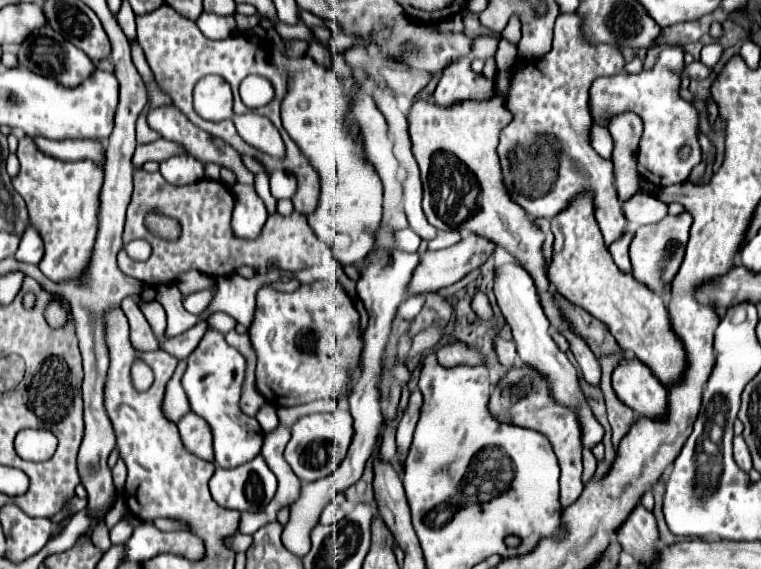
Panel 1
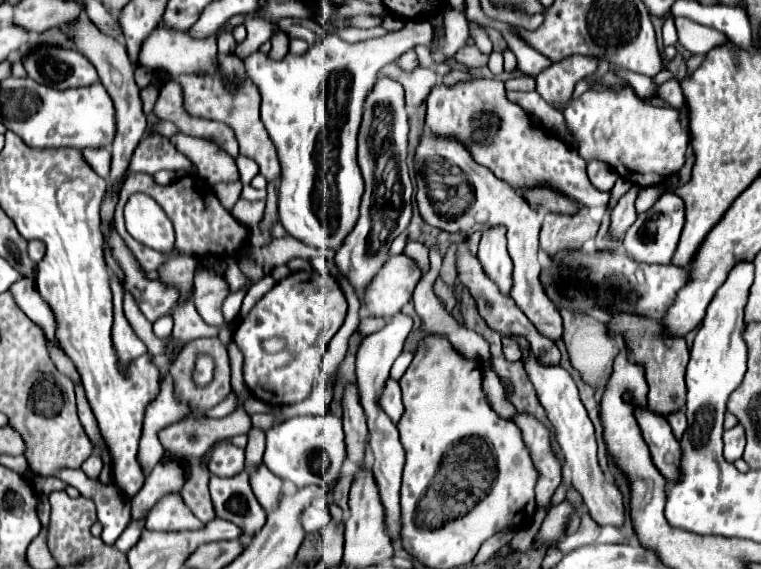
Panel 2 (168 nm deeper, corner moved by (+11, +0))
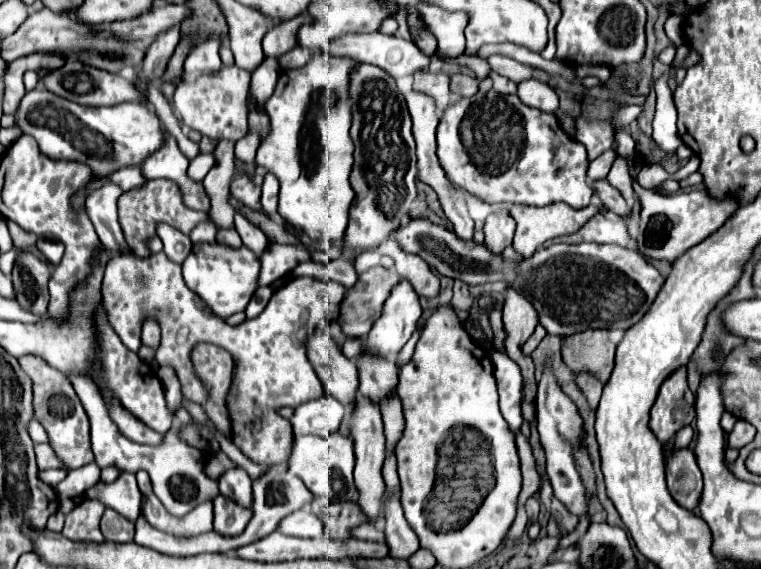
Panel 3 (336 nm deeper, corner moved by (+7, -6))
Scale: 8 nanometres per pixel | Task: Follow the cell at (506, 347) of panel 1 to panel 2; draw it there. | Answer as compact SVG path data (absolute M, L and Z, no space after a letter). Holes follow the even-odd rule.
M502 338L502 348L504 348L504 356L506 356L506 360L514 362L514 360L520 360L520 358L522 358L522 352L520 352L520 348L518 348L518 344L516 344L514 340L510 340L510 338Z

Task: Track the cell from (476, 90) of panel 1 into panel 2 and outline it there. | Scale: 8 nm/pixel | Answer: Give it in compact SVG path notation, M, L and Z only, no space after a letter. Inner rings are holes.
M474 78L456 82L454 86L438 84L432 88L426 100L426 126L434 134L456 136L470 150L476 162L490 168L498 178L506 180L514 190L530 188L536 184L550 184L562 194L578 200L582 206L602 206L608 208L610 194L596 190L586 174L586 164L580 154L576 154L568 144L556 140L552 132L544 134L534 128L526 116L526 112L506 102L504 84L500 80Z

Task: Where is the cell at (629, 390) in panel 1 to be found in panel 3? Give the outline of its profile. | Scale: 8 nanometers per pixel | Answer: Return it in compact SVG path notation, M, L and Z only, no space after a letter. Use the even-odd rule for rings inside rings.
M670 450L666 454L666 482L672 498L682 508L694 512L700 502L702 472L692 450Z

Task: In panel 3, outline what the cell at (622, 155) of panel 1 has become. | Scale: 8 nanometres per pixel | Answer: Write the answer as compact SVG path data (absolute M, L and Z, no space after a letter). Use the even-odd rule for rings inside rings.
M606 180L592 182L592 188L594 188L594 194L600 198L600 202L604 206L608 206L614 214L618 214L622 218L630 218L632 208L626 204L626 200L622 198L622 194L616 188L612 188Z

